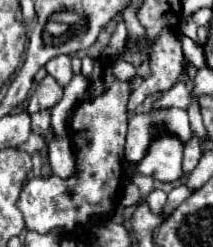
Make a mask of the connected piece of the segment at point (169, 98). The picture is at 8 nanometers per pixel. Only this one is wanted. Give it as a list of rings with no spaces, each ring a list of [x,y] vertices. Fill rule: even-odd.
[[[177,83],[173,89],[169,89],[167,93],[163,93],[157,101],[153,101],[151,107],[153,109],[161,109],[161,107],[187,109],[189,107],[189,93],[187,93],[187,89],[185,89],[183,83]]]

